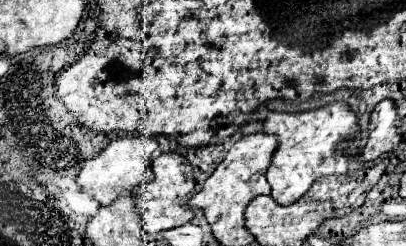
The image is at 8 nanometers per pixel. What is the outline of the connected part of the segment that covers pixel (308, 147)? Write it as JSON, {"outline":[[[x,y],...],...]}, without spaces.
{"outline":[[[331,102],[315,110],[305,112],[269,112],[263,122],[263,130],[279,136],[279,146],[273,154],[273,162],[267,168],[267,180],[271,184],[271,196],[279,204],[297,202],[311,184],[329,174],[345,174],[349,164],[359,158],[363,148],[363,136],[357,114],[347,102]]]}

